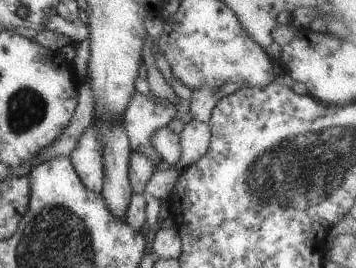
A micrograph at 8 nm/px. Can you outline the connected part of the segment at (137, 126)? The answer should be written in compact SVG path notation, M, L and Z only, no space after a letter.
M139 92L131 96L124 110L124 128L129 138L129 146L133 151L145 154L158 169L163 167L162 159L153 150L149 138L151 134L155 134L155 130L165 128L175 117L175 107L168 100L158 97L152 100Z

